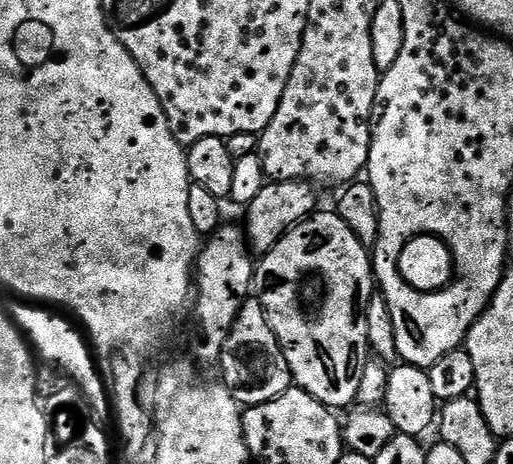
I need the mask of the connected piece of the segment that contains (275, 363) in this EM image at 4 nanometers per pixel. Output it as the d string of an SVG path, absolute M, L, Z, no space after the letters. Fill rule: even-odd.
M249 298L238 310L234 318L234 326L224 337L224 348L220 351L218 367L224 377L222 383L229 388L232 397L241 406L253 408L262 402L270 402L288 388L293 387L290 366L286 362L286 354L282 354L282 346L270 330L270 322L266 318L266 310L259 299Z

